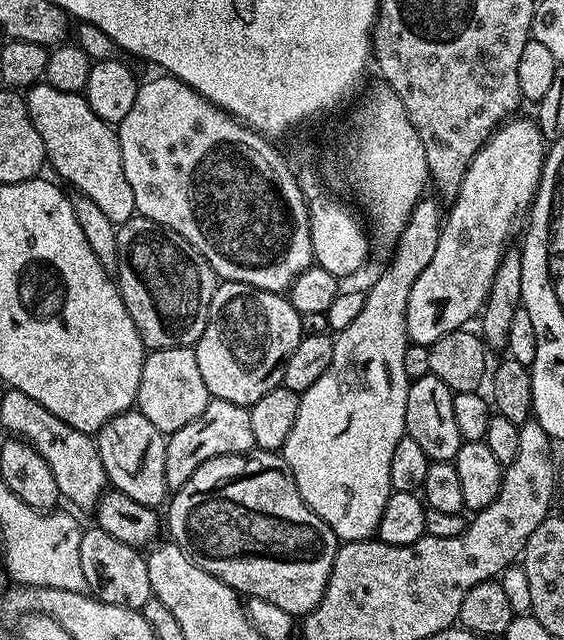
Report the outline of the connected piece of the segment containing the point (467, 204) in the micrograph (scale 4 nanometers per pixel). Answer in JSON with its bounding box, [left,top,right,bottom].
[405,118,547,347]

